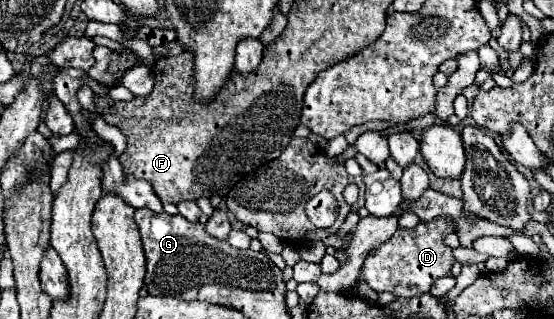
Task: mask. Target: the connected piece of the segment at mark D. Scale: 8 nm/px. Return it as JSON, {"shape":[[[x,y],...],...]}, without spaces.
{"shape":[[[441,215],[429,223],[419,221],[417,227],[413,229],[403,229],[399,227],[395,235],[383,243],[381,247],[375,247],[365,263],[363,263],[363,277],[371,289],[377,293],[389,291],[397,297],[415,297],[423,295],[431,289],[431,285],[439,279],[449,275],[455,259],[453,259],[453,249],[445,245],[445,235],[453,231],[453,223],[449,223],[449,217]]]}

